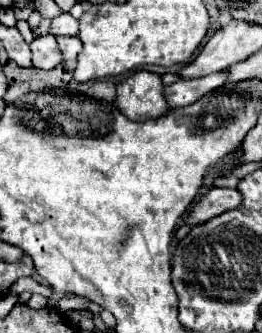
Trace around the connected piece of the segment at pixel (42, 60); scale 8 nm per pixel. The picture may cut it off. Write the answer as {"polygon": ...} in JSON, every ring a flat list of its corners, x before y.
{"polygon":[[46,34,46,36,36,36,30,44,32,48,32,64,36,68,44,68,44,70,50,70,54,66,58,66,62,62,60,58,60,48,58,48,58,42,52,34]]}

